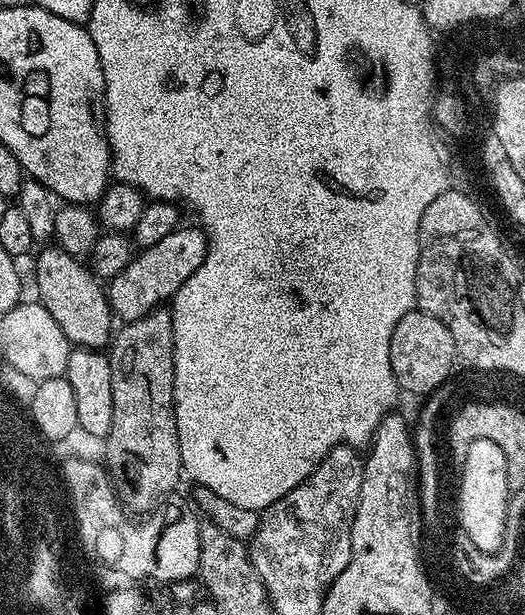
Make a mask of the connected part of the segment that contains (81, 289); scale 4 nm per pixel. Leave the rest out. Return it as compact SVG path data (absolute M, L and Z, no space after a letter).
M47 245L40 251L43 252L39 256L34 256L35 287L39 290L38 302L42 303L49 317L53 317L57 325L61 325L61 333L65 333L67 340L76 348L106 348L113 338L113 312L111 304L107 301L104 284L99 284L100 280L79 264L82 262L62 247Z

